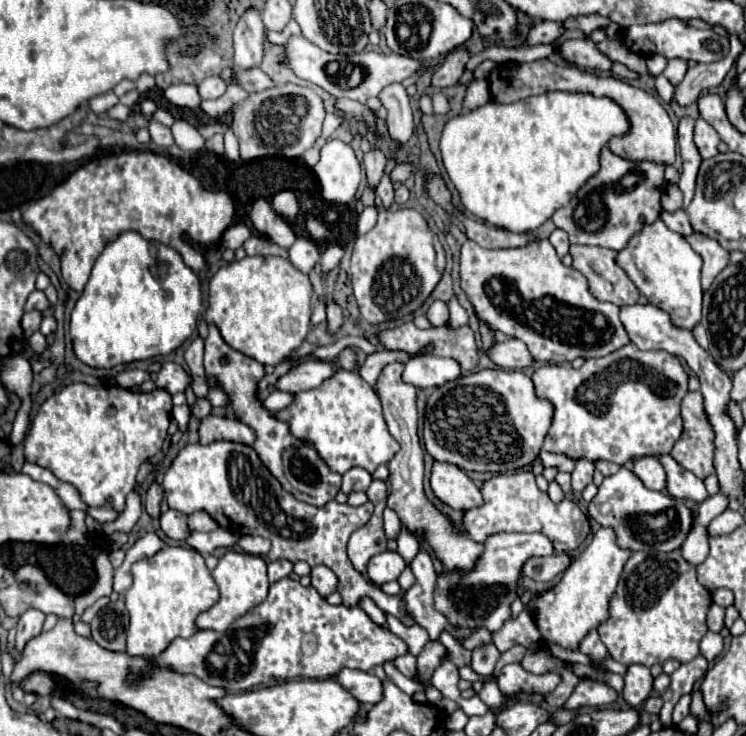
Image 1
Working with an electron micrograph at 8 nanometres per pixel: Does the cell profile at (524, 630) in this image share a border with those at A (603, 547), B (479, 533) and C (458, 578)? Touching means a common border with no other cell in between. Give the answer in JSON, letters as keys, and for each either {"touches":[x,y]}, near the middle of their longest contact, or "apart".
{"A":{"touches":[534,623]},"B":"apart","C":{"touches":[503,627]}}

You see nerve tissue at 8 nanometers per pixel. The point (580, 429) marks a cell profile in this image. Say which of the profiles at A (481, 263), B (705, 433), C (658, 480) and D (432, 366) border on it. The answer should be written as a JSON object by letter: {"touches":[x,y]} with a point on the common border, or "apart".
{"A":{"touches":[609,353]},"B":{"touches":[682,422]},"C":{"touches":[647,456]},"D":"apart"}

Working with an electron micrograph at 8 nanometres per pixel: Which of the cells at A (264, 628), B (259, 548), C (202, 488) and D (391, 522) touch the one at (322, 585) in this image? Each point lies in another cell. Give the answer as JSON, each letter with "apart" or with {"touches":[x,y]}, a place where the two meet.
{"A":{"touches":[318,591]},"B":"apart","C":{"touches":[331,570]},"D":"apart"}

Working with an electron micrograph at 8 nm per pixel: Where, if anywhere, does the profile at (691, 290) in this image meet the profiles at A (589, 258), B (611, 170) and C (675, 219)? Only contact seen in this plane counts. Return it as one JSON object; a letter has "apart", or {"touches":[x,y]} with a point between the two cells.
{"A":{"touches":[627,274]},"B":{"touches":[638,234]},"C":{"touches":[670,228]}}

